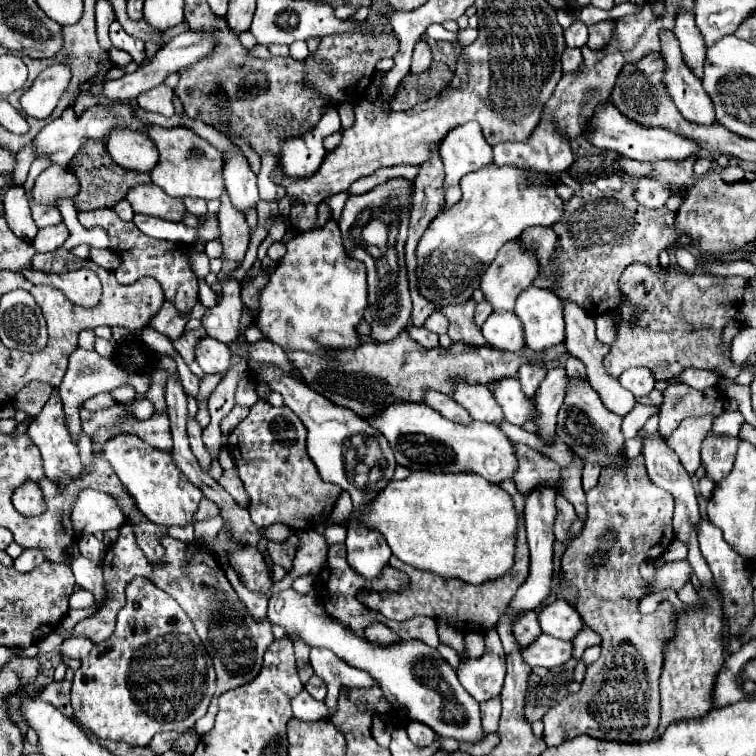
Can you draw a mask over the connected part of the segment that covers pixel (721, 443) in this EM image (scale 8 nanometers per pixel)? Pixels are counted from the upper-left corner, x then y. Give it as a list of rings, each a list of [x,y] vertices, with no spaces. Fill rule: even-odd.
[[[708,431],[708,435],[704,437],[702,463],[706,467],[706,477],[714,483],[720,483],[732,471],[736,443],[740,443],[740,437],[730,437],[714,431]]]

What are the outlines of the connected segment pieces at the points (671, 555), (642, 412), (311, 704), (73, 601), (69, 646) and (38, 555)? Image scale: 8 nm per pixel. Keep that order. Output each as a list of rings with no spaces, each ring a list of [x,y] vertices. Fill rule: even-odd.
[[[674,539],[670,544],[670,547],[666,549],[666,553],[663,553],[662,557],[666,562],[683,560],[687,557],[687,547],[681,541]]]
[[[636,405],[626,417],[624,417],[624,423],[622,423],[622,431],[624,431],[624,437],[626,439],[632,439],[636,437],[636,429],[644,427],[644,423],[652,417],[652,415],[658,415],[660,413],[660,407],[658,405]]]
[[[304,689],[296,699],[292,699],[292,709],[294,709],[294,717],[302,719],[302,721],[320,721],[324,719],[324,703],[316,701],[312,695],[308,695],[308,691]]]
[[[76,589],[72,595],[70,595],[70,609],[88,609],[94,605],[94,595],[92,591],[86,591],[86,589]]]
[[[68,637],[62,643],[62,655],[72,657],[72,659],[84,659],[90,653],[90,639],[84,637]]]
[[[24,549],[18,559],[14,559],[14,569],[28,573],[44,563],[44,555],[40,549]]]

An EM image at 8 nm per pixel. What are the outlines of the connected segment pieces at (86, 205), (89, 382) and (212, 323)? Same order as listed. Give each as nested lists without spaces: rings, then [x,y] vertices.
[[[98,143],[98,147],[82,147],[70,161],[70,173],[76,175],[80,181],[80,191],[74,197],[76,209],[78,211],[92,211],[92,209],[104,209],[104,207],[114,207],[118,201],[124,199],[130,187],[152,183],[148,173],[138,173],[138,171],[124,171],[122,167],[116,167],[112,159],[104,153],[104,143]]]
[[[76,349],[72,355],[70,355],[70,365],[68,365],[68,371],[60,383],[60,397],[62,397],[62,403],[66,407],[66,415],[68,415],[68,431],[72,435],[72,439],[76,441],[78,433],[82,431],[80,429],[80,415],[78,415],[78,407],[88,399],[88,397],[94,397],[98,393],[110,393],[114,391],[116,387],[120,385],[130,385],[134,387],[136,391],[142,393],[142,389],[148,389],[148,383],[150,383],[150,377],[146,373],[140,373],[140,375],[124,375],[124,371],[120,371],[120,367],[116,367],[114,361],[106,359],[106,357],[100,357],[96,351],[84,351],[84,349]]]
[[[222,279],[222,299],[204,313],[202,323],[204,329],[210,331],[212,339],[222,343],[240,345],[244,341],[244,333],[240,329],[242,317],[242,299],[240,299],[240,283],[234,279]]]

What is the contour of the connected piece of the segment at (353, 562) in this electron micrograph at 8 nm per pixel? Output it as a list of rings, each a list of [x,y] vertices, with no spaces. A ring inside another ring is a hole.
[[[352,519],[352,523],[348,525],[346,549],[350,567],[366,579],[378,577],[392,555],[384,535],[380,535],[378,531],[364,529],[364,525],[358,519]]]

